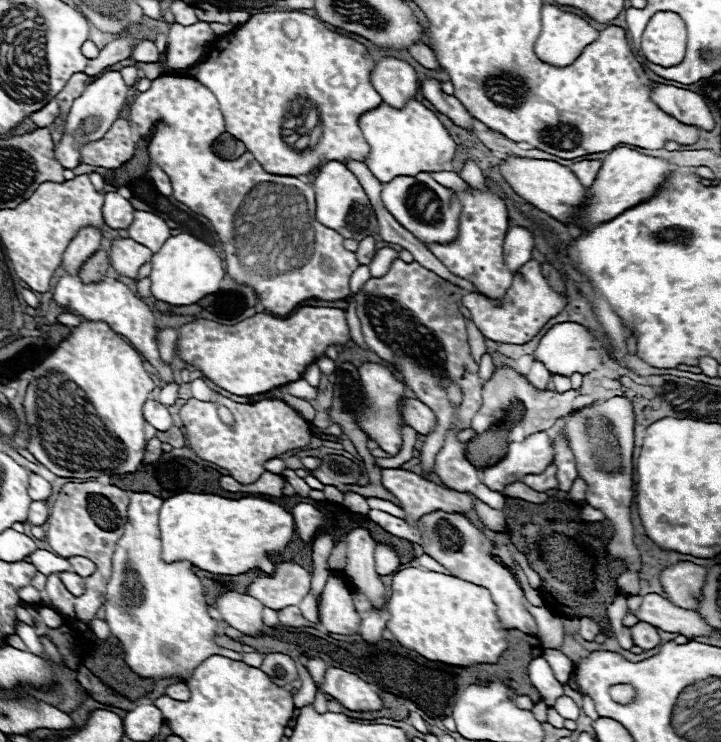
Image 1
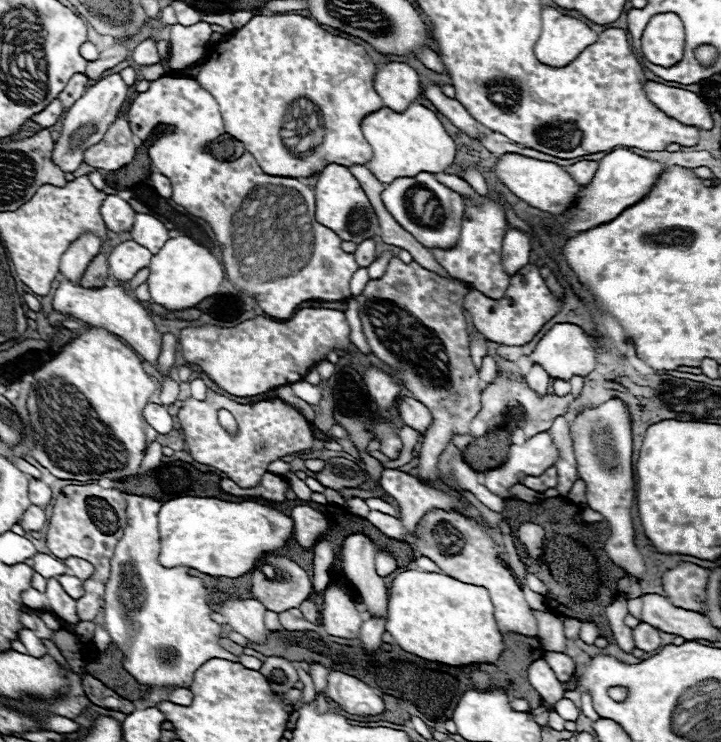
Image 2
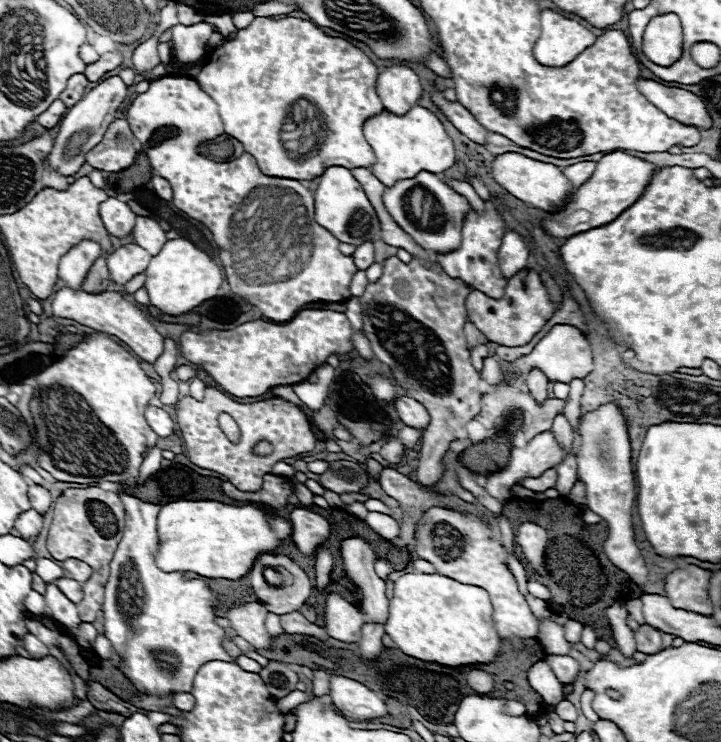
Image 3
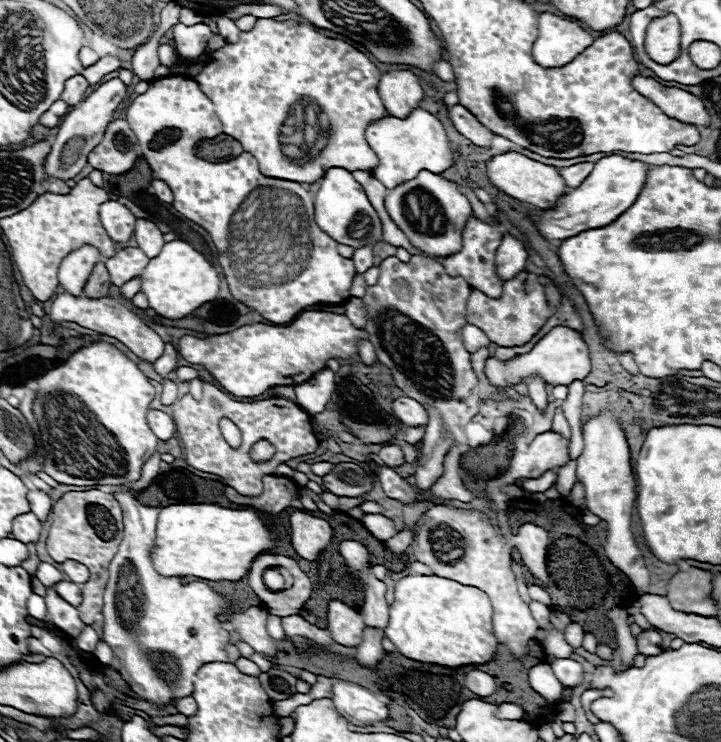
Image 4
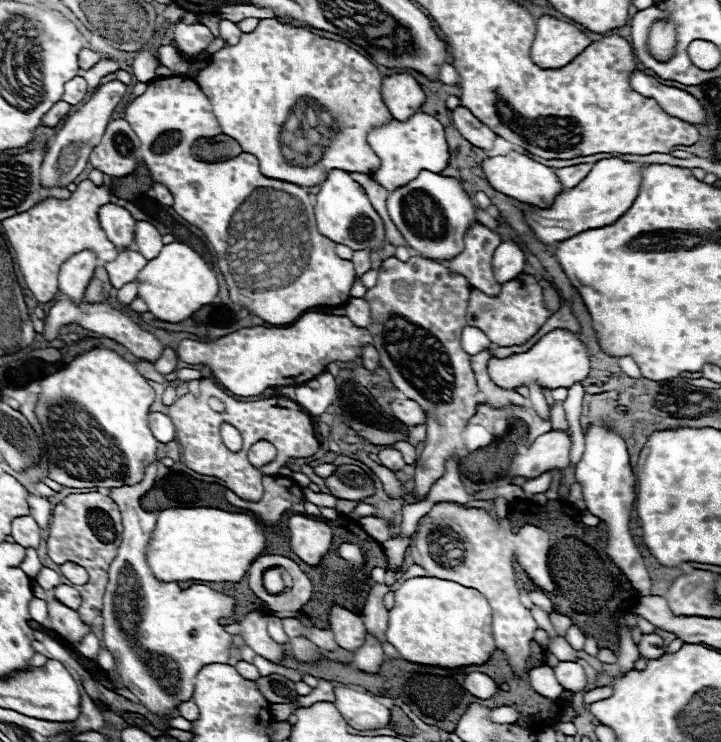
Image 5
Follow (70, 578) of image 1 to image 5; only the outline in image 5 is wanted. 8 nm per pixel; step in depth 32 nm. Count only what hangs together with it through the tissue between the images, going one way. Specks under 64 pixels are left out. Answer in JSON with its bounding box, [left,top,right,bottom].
[52,584,82,610]

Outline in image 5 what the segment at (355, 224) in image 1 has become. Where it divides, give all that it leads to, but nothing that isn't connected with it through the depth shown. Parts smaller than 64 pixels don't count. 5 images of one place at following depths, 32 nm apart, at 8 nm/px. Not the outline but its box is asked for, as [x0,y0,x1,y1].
[316,170,386,250]

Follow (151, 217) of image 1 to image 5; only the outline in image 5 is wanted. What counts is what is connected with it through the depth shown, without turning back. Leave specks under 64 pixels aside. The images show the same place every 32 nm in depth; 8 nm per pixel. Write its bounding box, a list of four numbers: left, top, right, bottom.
[134,220,162,260]

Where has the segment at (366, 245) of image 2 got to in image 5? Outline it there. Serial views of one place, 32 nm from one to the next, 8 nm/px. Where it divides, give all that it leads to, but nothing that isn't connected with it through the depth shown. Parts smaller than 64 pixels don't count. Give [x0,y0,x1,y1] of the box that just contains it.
[352,252,370,276]

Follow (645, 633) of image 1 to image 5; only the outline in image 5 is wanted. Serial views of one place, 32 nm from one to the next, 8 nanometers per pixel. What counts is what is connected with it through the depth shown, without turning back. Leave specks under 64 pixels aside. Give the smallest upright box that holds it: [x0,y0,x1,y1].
[638,634,666,658]

